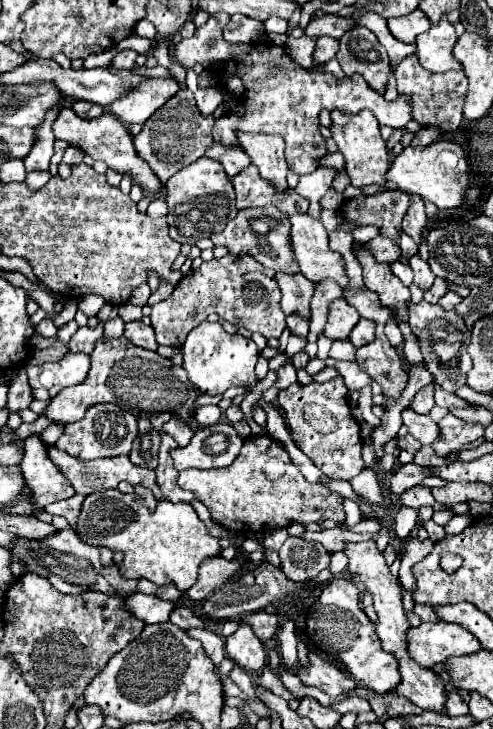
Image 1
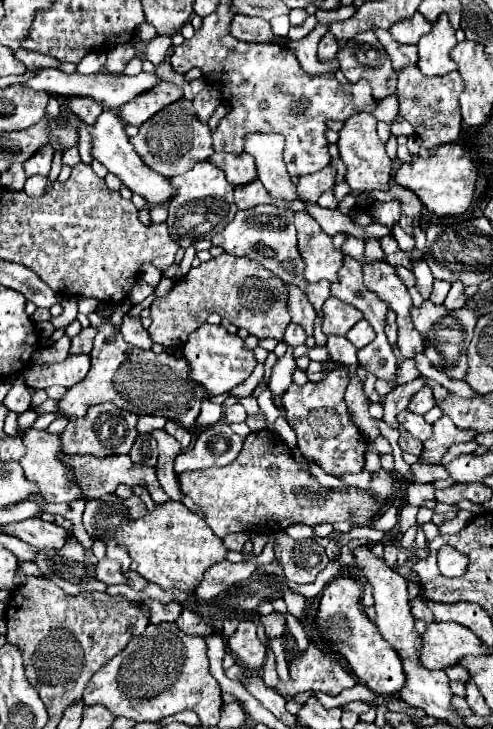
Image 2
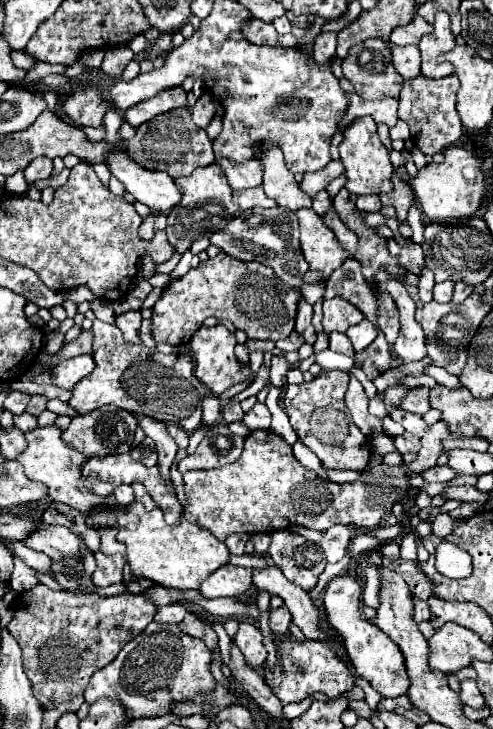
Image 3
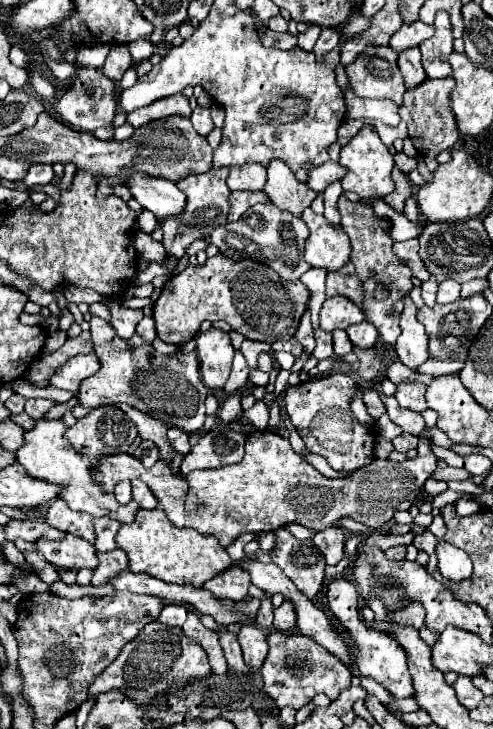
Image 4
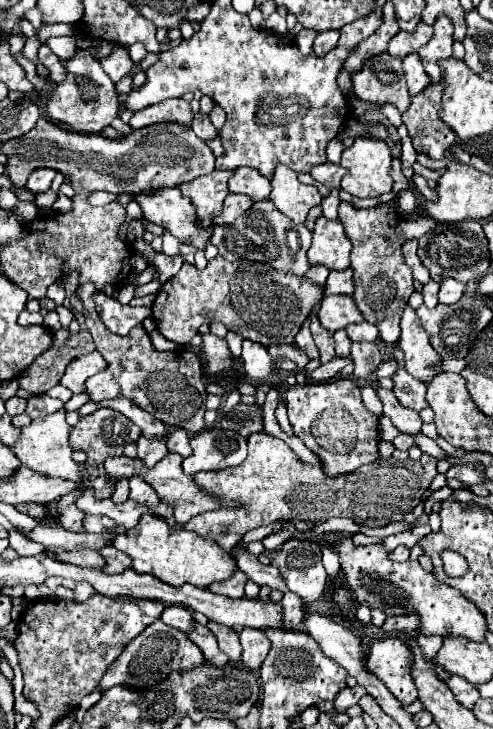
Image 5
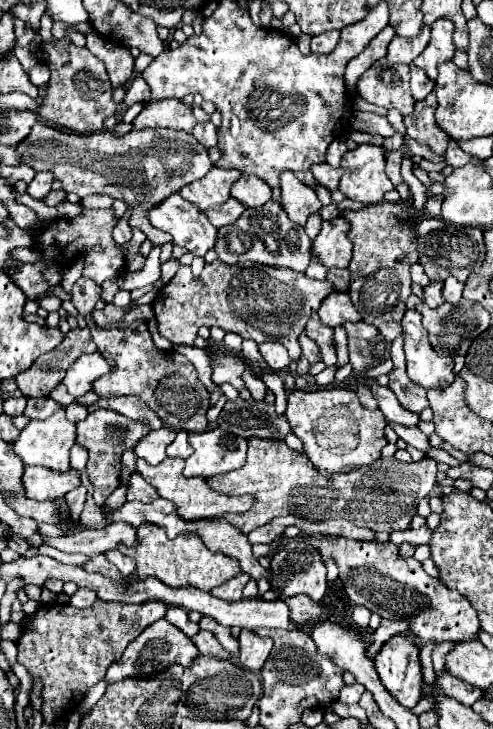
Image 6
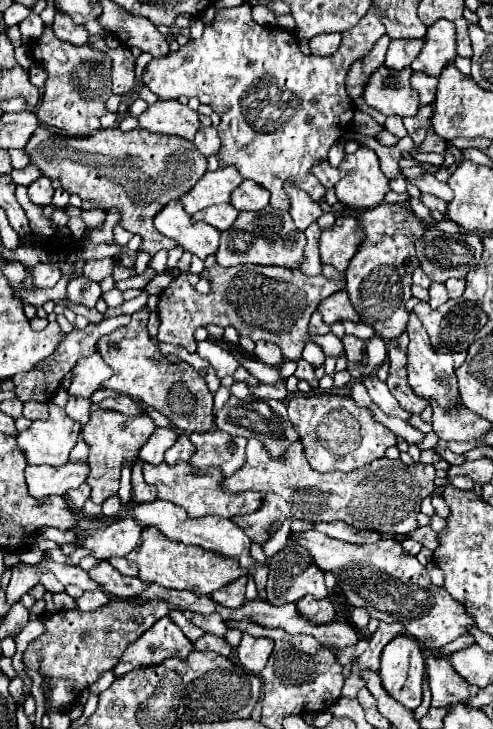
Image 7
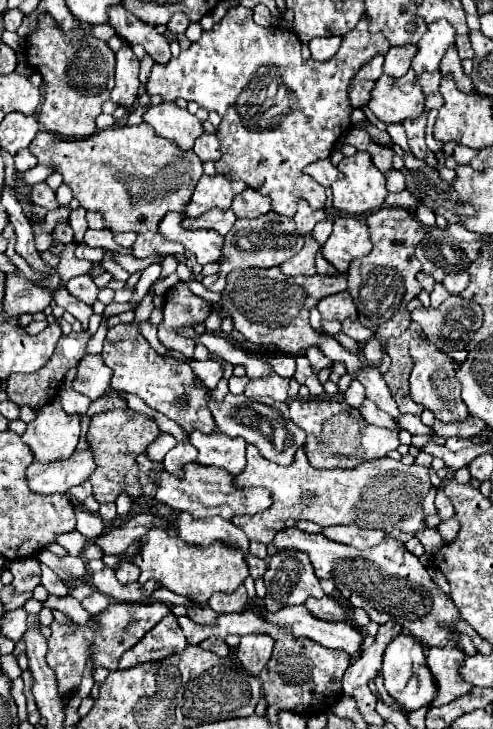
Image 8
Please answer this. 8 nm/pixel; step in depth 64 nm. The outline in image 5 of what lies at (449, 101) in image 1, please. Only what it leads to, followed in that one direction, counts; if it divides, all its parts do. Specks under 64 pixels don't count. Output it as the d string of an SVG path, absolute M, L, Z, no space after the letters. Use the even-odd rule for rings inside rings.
M432 82L428 88L424 88L424 92L412 96L408 110L402 114L415 150L418 153L426 153L434 160L444 158L445 151L457 139L452 129L440 120L442 90L444 84Z

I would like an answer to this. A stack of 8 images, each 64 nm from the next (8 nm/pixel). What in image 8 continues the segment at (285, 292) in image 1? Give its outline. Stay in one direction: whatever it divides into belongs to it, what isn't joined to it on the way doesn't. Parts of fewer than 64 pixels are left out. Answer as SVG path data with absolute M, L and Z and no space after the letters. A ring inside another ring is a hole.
M308 348L308 350L304 352L304 356L310 360L314 372L318 372L318 370L322 370L322 368L328 368L328 366L332 364L332 360L326 358L318 348Z

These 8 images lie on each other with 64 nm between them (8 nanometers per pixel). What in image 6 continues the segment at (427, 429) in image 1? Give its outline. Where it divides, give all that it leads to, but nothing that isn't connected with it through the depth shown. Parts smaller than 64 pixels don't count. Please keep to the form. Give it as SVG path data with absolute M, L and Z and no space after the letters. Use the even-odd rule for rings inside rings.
M370 382L370 390L372 390L374 398L378 400L378 406L388 422L396 422L396 424L404 424L404 426L418 426L420 416L402 408L402 404L396 400L396 396L390 388L384 388L376 382Z

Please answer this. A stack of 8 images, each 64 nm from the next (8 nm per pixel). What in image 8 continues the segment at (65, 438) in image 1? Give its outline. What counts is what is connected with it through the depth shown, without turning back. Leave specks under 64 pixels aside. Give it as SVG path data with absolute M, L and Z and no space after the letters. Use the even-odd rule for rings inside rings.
M108 410L108 412L100 412L96 416L90 418L90 428L86 432L88 444L92 448L94 460L96 460L96 470L92 472L92 476L88 478L92 482L92 496L104 504L104 502L114 502L120 494L120 490L126 490L134 500L140 498L142 488L138 484L138 468L136 468L136 456L142 454L146 450L148 444L154 442L154 438L158 436L158 426L152 418L138 414L134 410Z

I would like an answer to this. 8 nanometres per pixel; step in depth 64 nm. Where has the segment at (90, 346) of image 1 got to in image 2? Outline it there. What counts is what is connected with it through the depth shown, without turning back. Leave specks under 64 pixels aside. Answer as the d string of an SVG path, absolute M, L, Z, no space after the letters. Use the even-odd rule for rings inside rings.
M92 326L90 328L82 328L82 332L72 338L70 354L90 354L94 336L96 336L96 328L92 328Z

